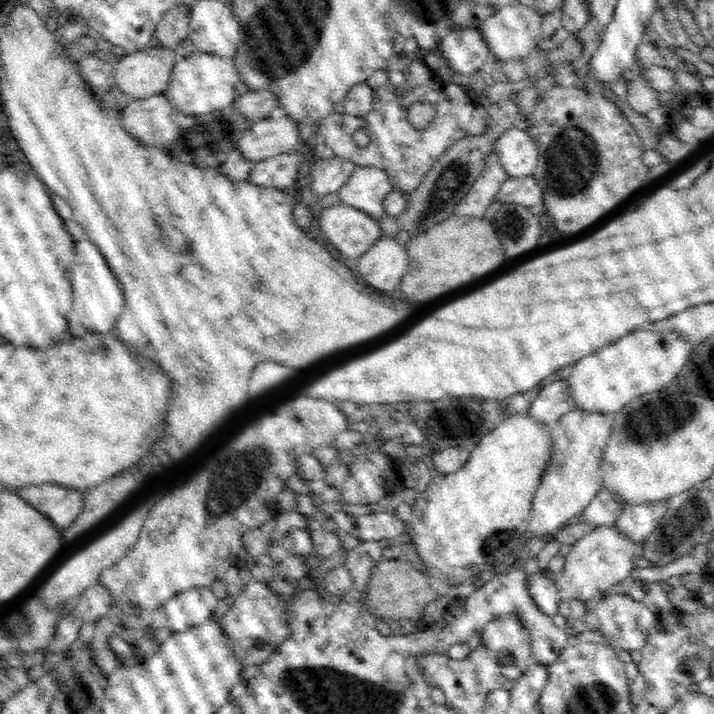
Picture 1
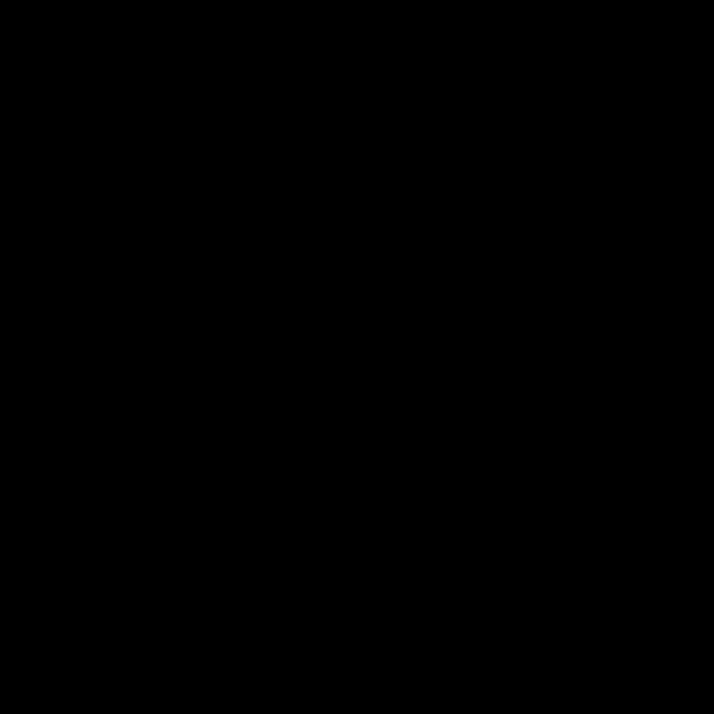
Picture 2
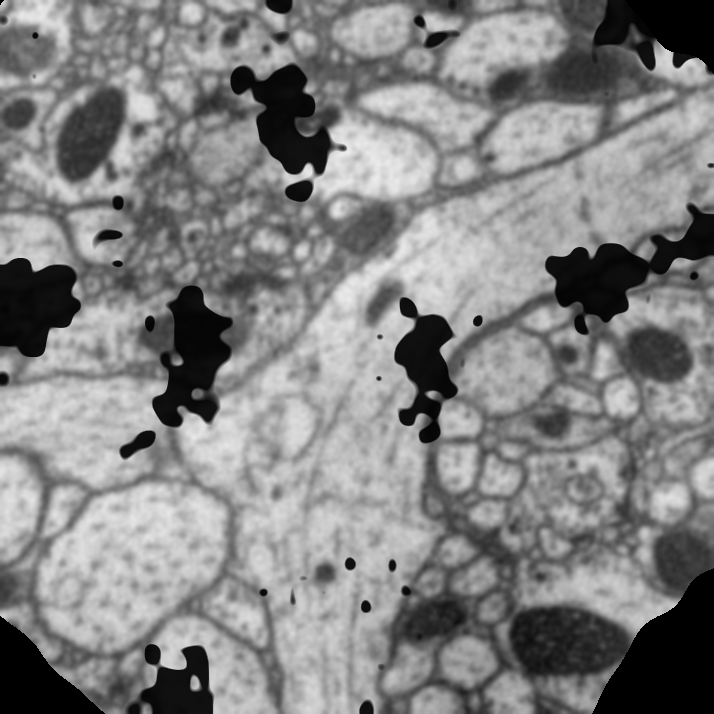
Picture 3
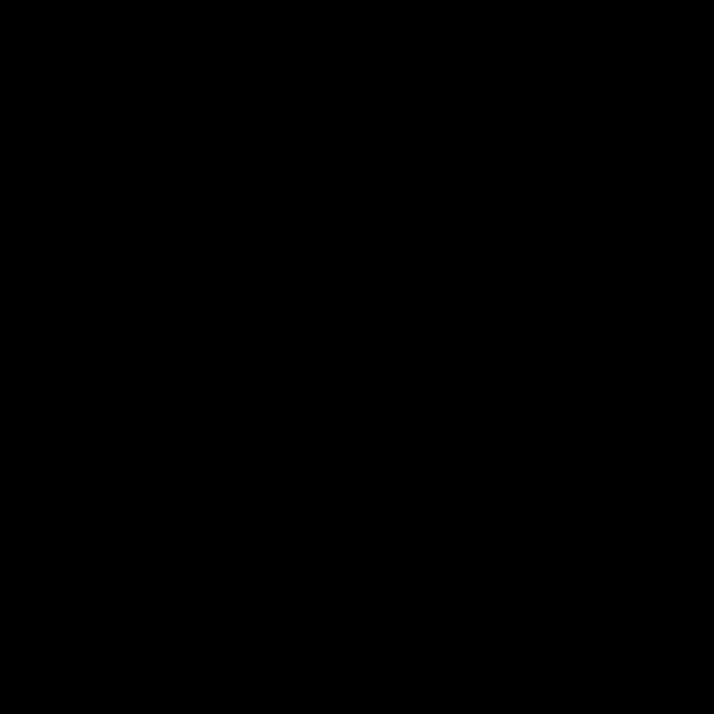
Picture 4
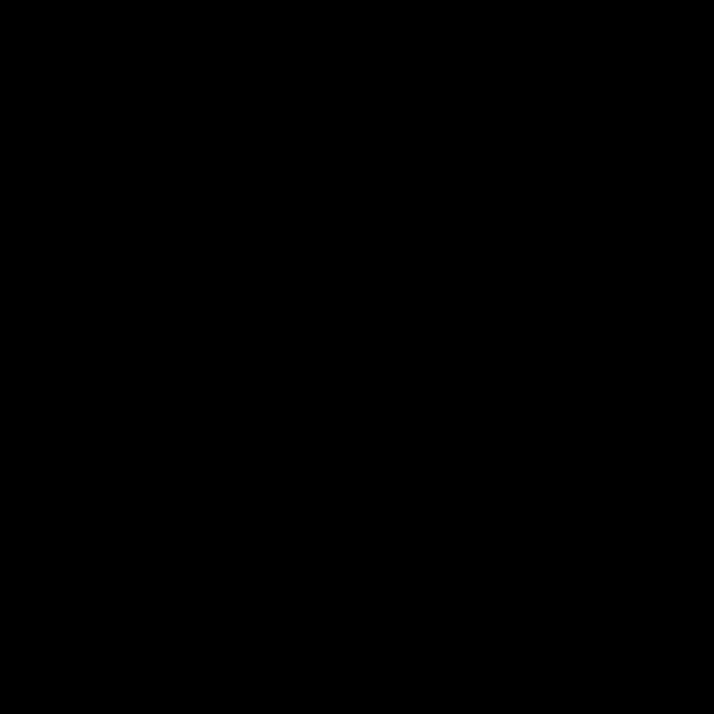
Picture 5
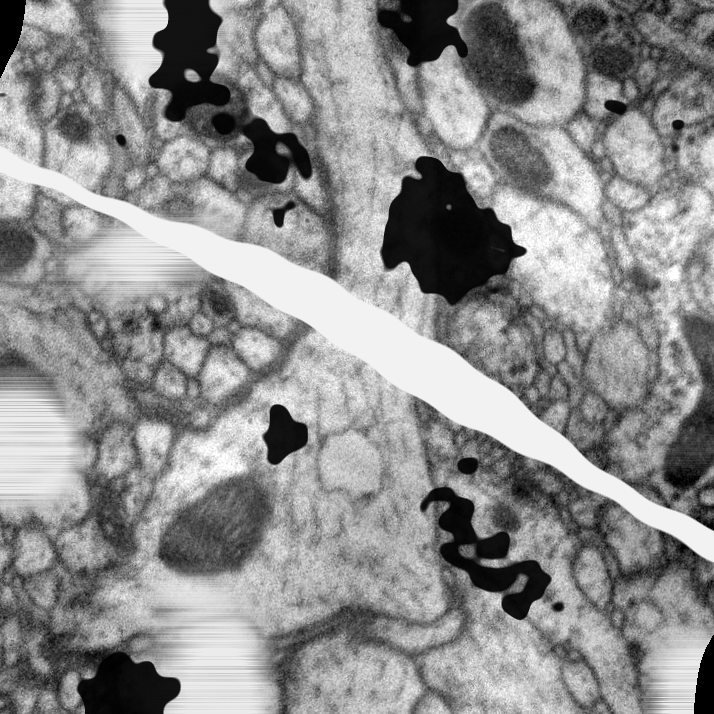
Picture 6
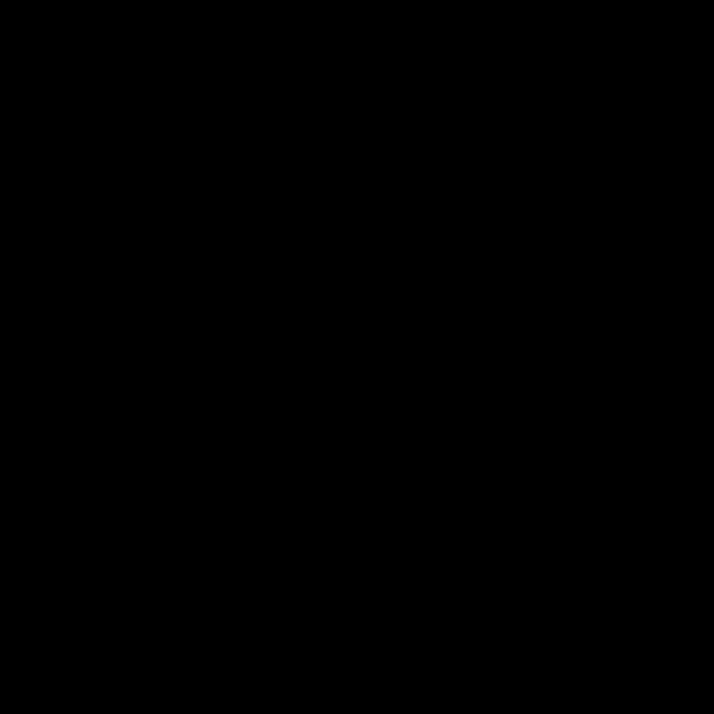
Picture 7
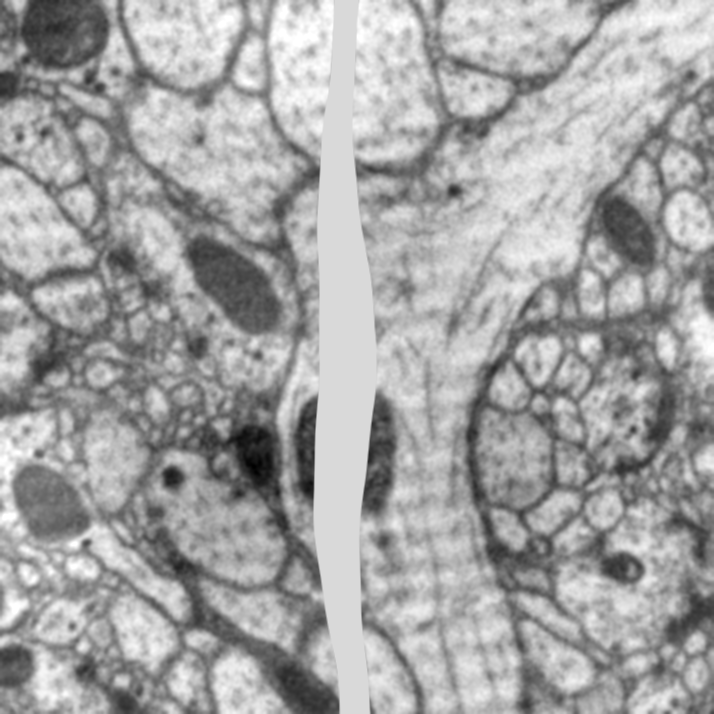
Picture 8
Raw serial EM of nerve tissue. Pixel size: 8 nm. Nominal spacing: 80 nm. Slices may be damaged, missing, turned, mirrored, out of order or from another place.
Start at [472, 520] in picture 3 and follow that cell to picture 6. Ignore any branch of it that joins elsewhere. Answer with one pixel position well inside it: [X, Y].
[170, 381]

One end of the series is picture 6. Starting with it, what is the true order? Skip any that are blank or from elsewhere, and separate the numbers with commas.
6, 1, 3, 8

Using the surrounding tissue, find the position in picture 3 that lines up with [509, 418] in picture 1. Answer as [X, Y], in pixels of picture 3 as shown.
[410, 193]

